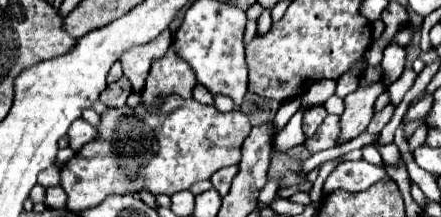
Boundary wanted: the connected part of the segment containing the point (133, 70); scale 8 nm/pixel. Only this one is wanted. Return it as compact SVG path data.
M165 29L157 39L153 39L147 45L141 47L133 47L133 51L127 51L121 57L121 65L123 65L123 75L131 81L133 91L139 93L141 87L145 85L145 79L149 75L151 63L155 59L161 59L167 49L169 49L169 39L171 39L171 31Z

